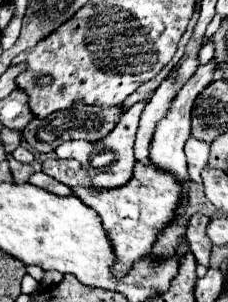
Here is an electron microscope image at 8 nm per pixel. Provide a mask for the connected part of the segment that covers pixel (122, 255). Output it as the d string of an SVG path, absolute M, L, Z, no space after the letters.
M140 161L134 165L134 175L132 179L116 189L92 189L92 187L76 187L72 189L84 205L94 209L102 223L104 229L114 245L116 253L116 265L114 271L116 275L124 275L130 271L130 267L150 253L150 247L156 243L158 235L174 221L176 209L182 201L182 187L172 173L164 173L162 169L156 169L156 165L140 165Z

